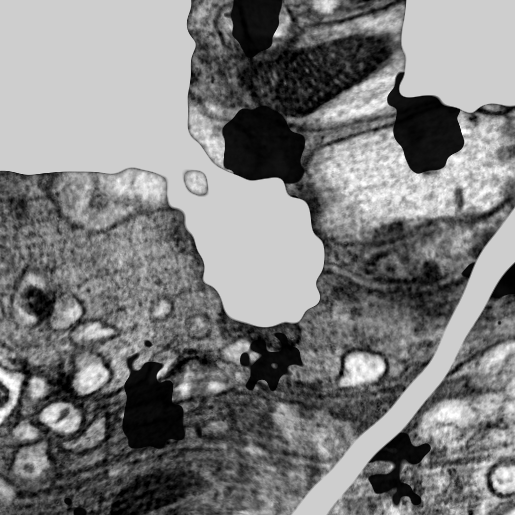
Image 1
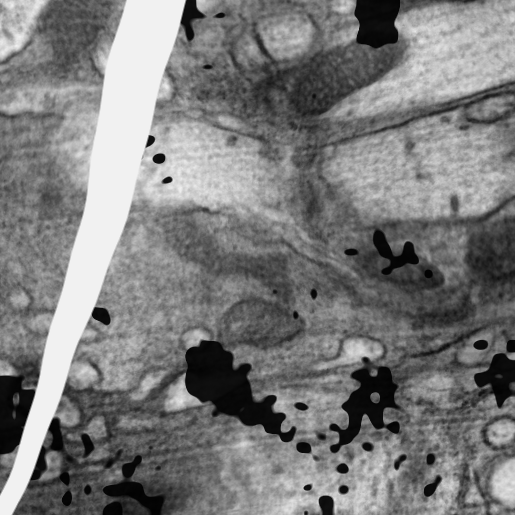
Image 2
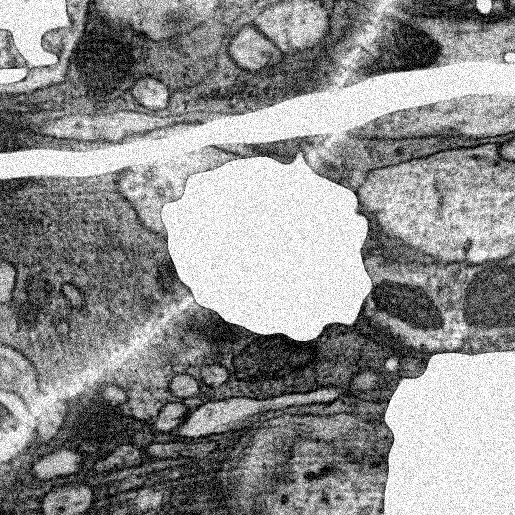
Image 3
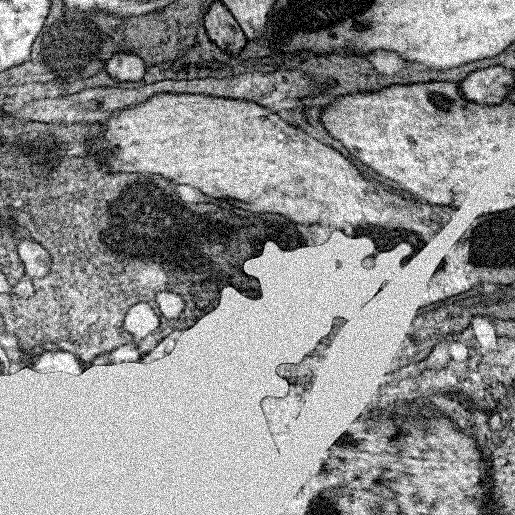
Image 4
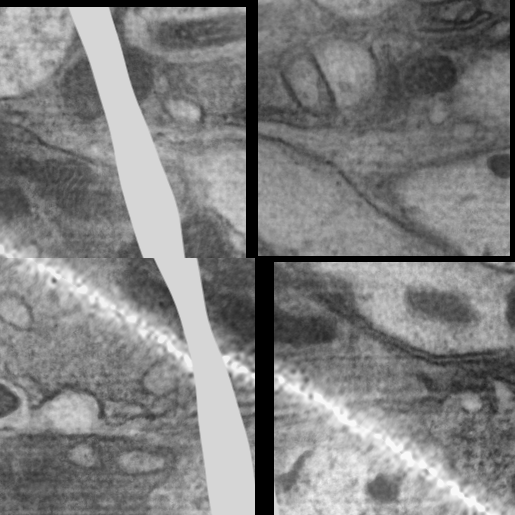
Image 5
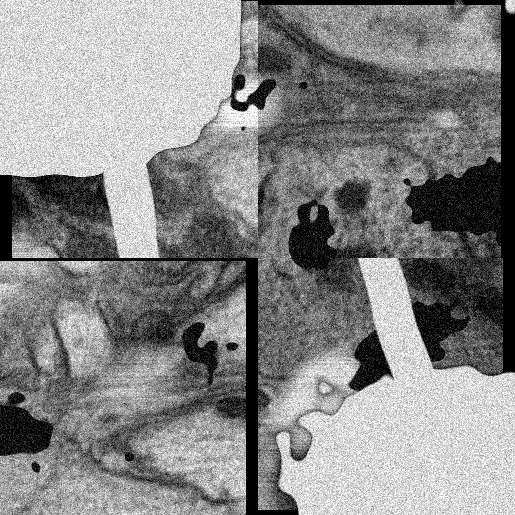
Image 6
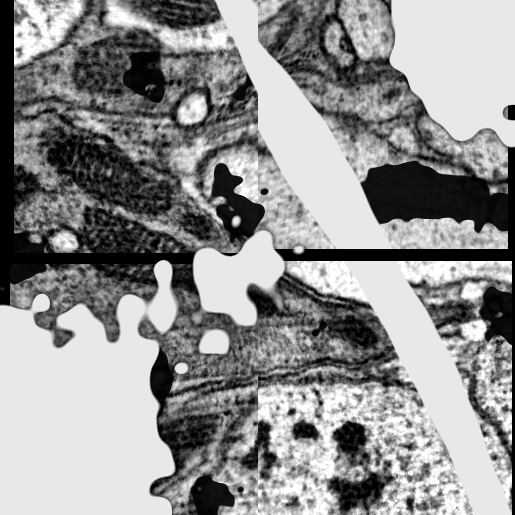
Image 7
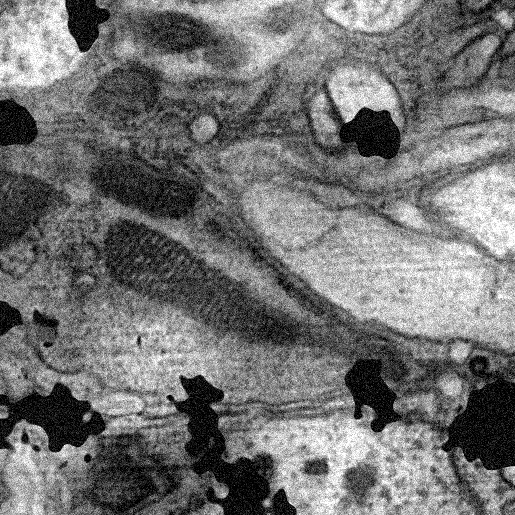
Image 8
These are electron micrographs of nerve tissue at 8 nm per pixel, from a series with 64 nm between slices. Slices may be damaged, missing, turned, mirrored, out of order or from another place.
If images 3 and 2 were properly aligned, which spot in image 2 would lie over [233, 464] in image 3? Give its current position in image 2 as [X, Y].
[212, 439]

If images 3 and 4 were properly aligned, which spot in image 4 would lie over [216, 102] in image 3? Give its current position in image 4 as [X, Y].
[189, 68]

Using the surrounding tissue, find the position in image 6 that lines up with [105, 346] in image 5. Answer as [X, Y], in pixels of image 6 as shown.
[342, 341]

